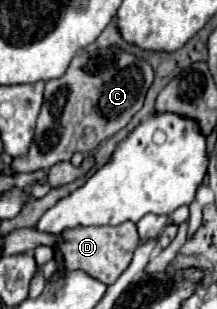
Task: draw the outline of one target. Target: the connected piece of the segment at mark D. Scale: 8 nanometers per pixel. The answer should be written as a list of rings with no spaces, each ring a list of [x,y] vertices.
[[[130,221],[120,223],[116,227],[112,225],[104,225],[104,227],[76,227],[76,229],[66,229],[62,233],[62,245],[60,251],[64,255],[64,265],[66,271],[76,271],[82,269],[84,273],[88,273],[90,277],[112,285],[130,265],[132,255],[136,245],[140,243],[138,231],[136,227],[130,227]]]

